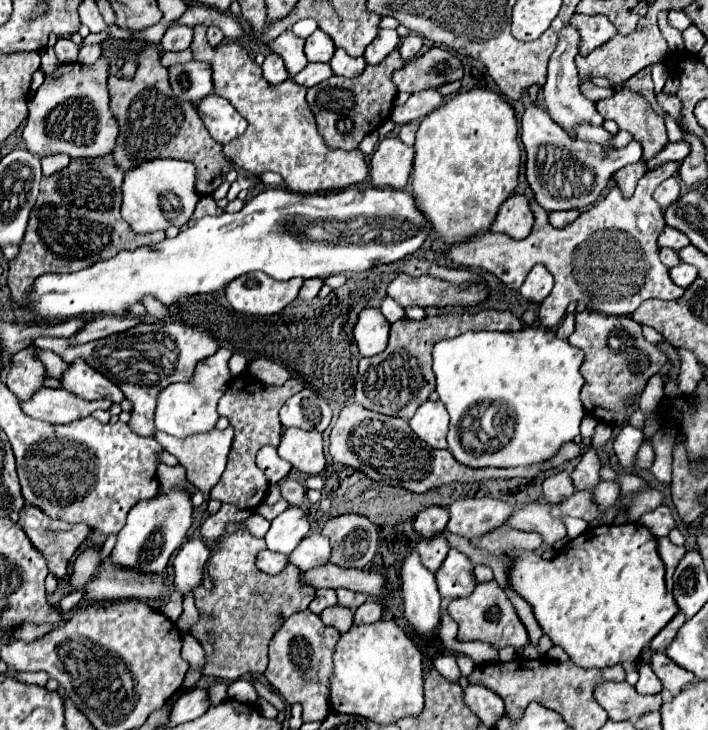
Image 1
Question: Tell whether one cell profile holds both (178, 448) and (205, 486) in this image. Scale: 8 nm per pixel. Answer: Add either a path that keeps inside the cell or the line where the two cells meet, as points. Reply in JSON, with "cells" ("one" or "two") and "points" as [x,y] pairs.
{"cells":"one","points":[[197,462]]}

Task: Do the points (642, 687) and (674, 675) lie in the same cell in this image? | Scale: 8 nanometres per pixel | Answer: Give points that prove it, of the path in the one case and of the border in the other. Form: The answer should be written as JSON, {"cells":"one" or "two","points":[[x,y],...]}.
{"cells":"two","points":[[650,663],[652,670],[656,673],[656,676],[658,676],[658,678],[661,680],[661,683],[663,684],[663,693]]}

